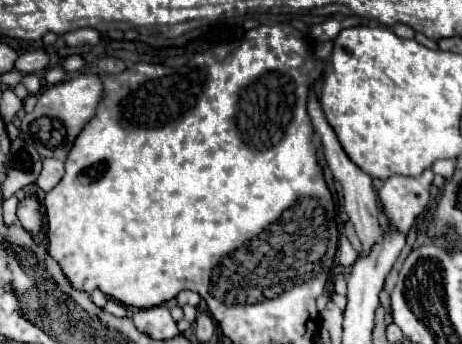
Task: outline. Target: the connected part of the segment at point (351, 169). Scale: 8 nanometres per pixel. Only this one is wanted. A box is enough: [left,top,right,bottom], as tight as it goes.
[309,91,383,257]

